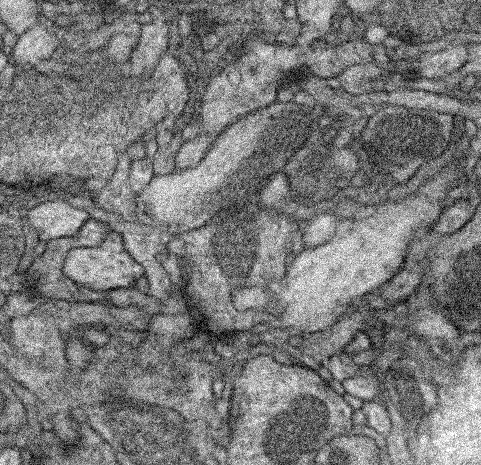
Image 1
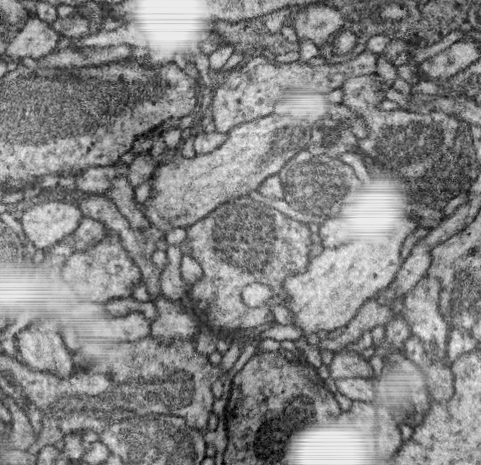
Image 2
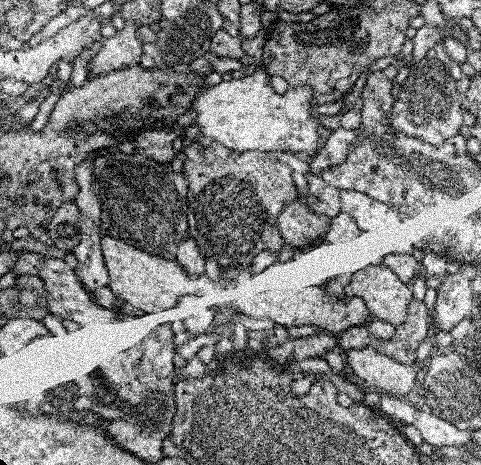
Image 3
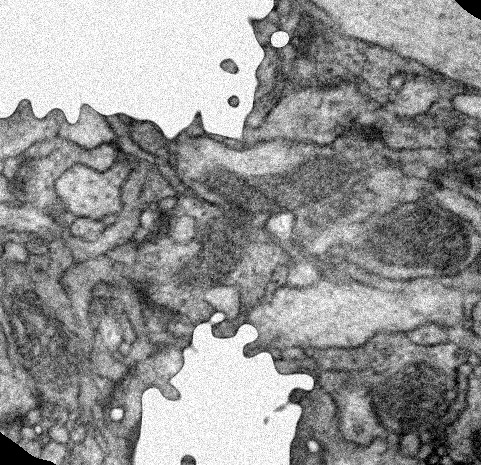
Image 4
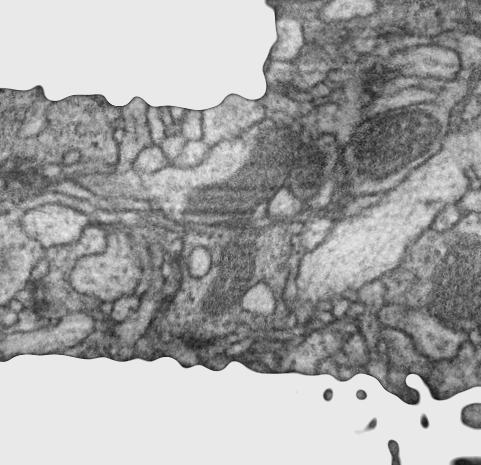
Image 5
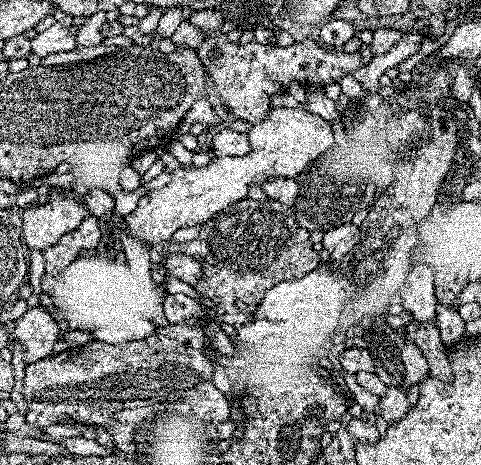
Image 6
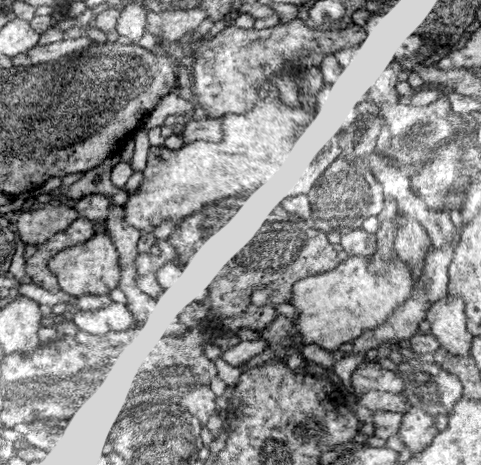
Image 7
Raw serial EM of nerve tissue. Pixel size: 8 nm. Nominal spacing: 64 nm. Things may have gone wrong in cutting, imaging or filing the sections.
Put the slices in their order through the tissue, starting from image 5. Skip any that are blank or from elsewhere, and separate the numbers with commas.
5, 4, 1, 2, 7, 6, 3

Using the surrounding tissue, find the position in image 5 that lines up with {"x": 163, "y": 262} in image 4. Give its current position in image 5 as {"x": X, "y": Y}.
{"x": 197, "y": 301}

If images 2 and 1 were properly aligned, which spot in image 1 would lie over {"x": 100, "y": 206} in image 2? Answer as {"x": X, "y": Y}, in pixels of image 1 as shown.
{"x": 104, "y": 210}

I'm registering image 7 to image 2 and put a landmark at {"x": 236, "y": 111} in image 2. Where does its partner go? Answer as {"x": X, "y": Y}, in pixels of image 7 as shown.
{"x": 220, "y": 97}

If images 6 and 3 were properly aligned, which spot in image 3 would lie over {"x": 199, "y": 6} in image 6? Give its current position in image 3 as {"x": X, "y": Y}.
{"x": 140, "y": 458}

